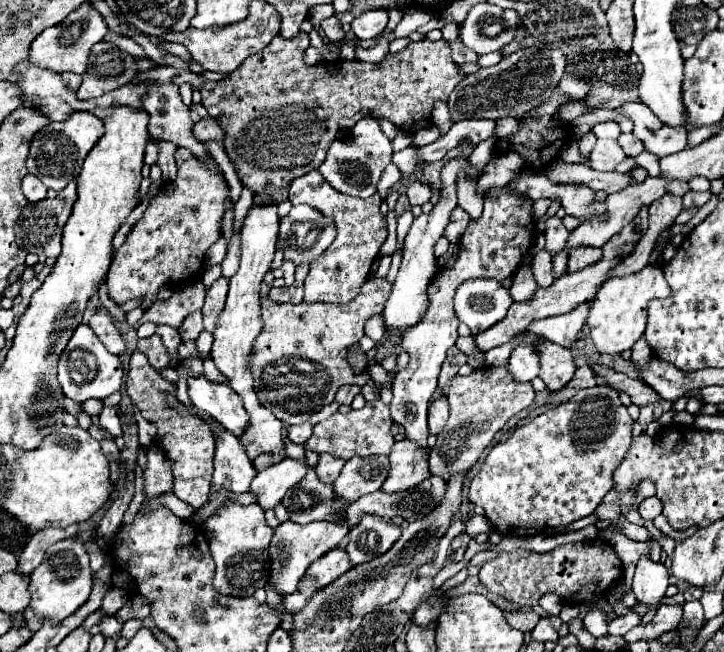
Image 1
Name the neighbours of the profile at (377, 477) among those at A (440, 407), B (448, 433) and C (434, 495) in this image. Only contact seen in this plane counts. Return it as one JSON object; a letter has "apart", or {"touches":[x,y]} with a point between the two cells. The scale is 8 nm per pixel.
{"A":"apart","B":"apart","C":{"touches":[362,496]}}

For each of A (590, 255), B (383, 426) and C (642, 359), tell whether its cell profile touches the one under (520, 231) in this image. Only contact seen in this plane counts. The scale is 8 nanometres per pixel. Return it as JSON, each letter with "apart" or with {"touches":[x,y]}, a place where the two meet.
{"A":"apart","B":{"touches":[390,414]},"C":"apart"}

